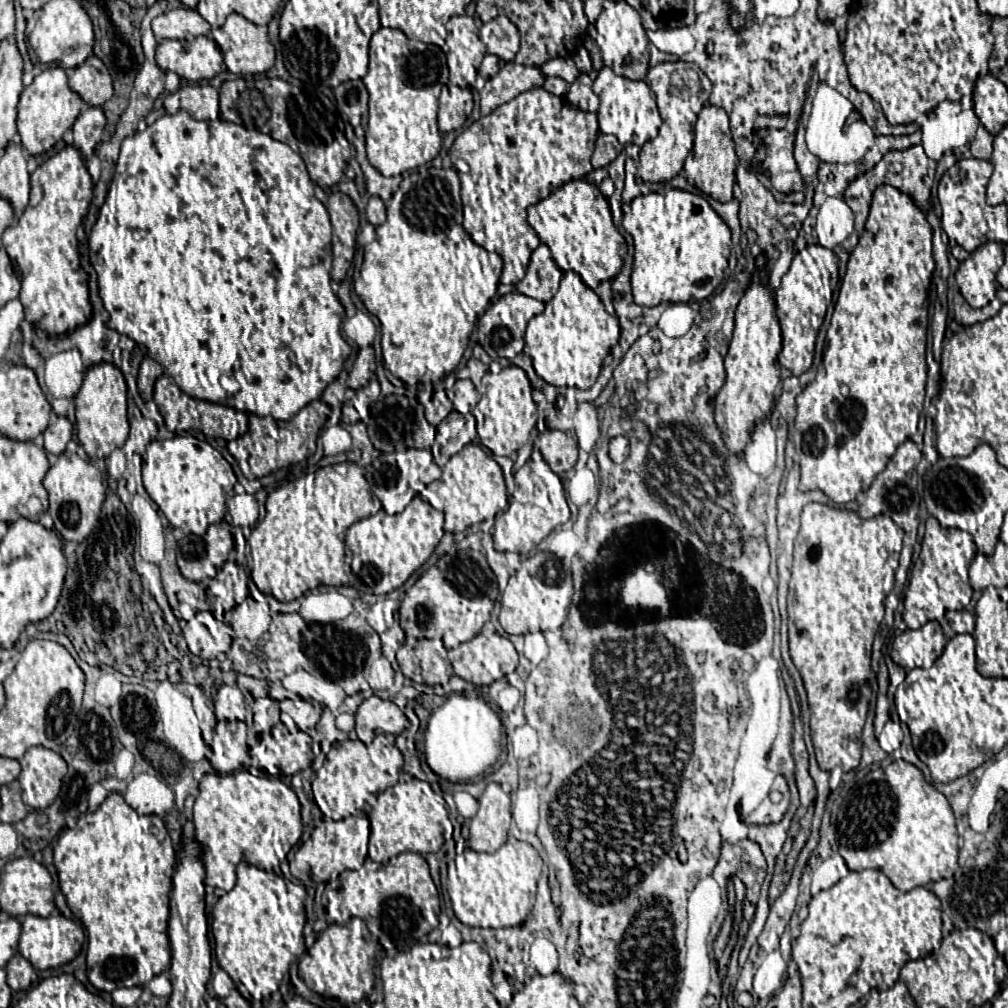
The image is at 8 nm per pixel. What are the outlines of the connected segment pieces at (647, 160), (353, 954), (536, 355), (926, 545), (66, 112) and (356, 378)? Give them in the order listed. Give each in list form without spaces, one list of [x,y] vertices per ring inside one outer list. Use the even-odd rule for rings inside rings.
[[[664,62],[648,70],[646,84],[656,96],[658,110],[662,116],[660,132],[654,140],[648,140],[638,158],[638,174],[644,182],[668,182],[680,174],[686,156],[692,150],[694,140],[694,122],[698,112],[708,102],[712,82],[708,76],[692,62]]]
[[[355,917],[344,925],[330,924],[318,934],[314,946],[300,958],[298,974],[306,986],[320,996],[334,998],[345,1004],[360,1002],[374,988],[374,958],[379,949],[362,919]]]
[[[564,272],[560,288],[546,310],[528,322],[523,353],[532,358],[536,374],[552,386],[590,388],[606,354],[620,338],[620,322],[604,310],[600,298],[574,272]]]
[[[932,516],[926,520],[920,564],[913,564],[902,600],[902,618],[908,628],[920,628],[930,620],[942,620],[946,610],[962,610],[968,606],[973,595],[972,586],[968,584],[968,566],[974,556],[976,544],[968,532],[958,528],[942,528]]]
[[[60,66],[48,68],[42,74],[38,74],[34,82],[24,88],[24,92],[20,94],[20,102],[18,102],[18,122],[16,124],[18,124],[22,148],[32,156],[40,156],[52,150],[56,142],[62,140],[62,134],[68,128],[72,128],[72,124],[76,122],[78,114],[82,112],[82,104],[84,102],[78,98],[78,94],[74,94],[68,88],[66,72]]]
[[[366,347],[364,350],[360,350],[360,354],[358,354],[356,362],[354,362],[354,368],[348,374],[348,386],[354,388],[354,390],[366,386],[374,376],[376,367],[377,363],[374,349],[372,347]]]

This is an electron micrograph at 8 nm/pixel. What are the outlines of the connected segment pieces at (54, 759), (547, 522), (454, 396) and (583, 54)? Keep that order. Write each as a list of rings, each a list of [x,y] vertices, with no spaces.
[[[32,746],[20,760],[22,800],[34,810],[48,808],[60,792],[66,774],[64,758],[44,746]]]
[[[534,448],[532,458],[515,473],[515,480],[520,488],[516,494],[510,496],[508,510],[502,516],[498,516],[498,520],[496,520],[494,548],[498,552],[518,552],[520,556],[526,556],[556,526],[568,522],[570,508],[566,504],[566,496],[564,496],[560,478],[544,462],[538,448]]]
[[[458,379],[446,394],[453,404],[454,410],[461,414],[469,413],[478,403],[478,394],[470,380]]]
[[[584,46],[574,54],[574,62],[576,62],[578,70],[582,70],[582,72],[590,72],[592,70],[592,60],[590,60],[590,54],[588,54],[588,50]]]

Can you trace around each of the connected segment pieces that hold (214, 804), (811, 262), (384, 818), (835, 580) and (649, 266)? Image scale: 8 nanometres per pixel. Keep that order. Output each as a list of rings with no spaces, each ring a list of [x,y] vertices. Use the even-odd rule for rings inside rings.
[[[246,770],[234,772],[234,774],[224,774],[224,776],[222,774],[204,774],[200,780],[200,794],[194,802],[192,818],[194,818],[194,828],[196,828],[194,840],[202,848],[200,860],[206,870],[206,884],[214,886],[214,888],[222,888],[226,892],[234,888],[236,866],[242,860],[252,862],[260,870],[280,874],[280,862],[274,854],[272,842],[282,842],[286,846],[284,850],[288,852],[302,836],[300,802],[296,798],[294,790],[278,779],[274,780],[269,776],[254,776]]]
[[[819,244],[796,252],[790,270],[782,276],[780,288],[774,294],[776,312],[782,326],[782,350],[778,354],[778,362],[794,376],[800,376],[812,366],[816,336],[824,322],[827,308],[832,303],[832,293],[838,282],[838,258],[832,250]]]
[[[408,780],[390,786],[378,796],[376,806],[368,814],[370,822],[370,837],[368,857],[380,864],[386,864],[390,858],[402,852],[430,854],[438,852],[444,844],[444,832],[453,832],[453,825],[446,810],[446,802],[441,794],[430,788],[428,782]]]
[[[810,502],[804,506],[802,510],[802,526],[794,544],[794,566],[792,566],[792,578],[790,578],[790,592],[788,592],[788,640],[790,640],[790,656],[794,666],[800,670],[802,678],[804,678],[804,686],[808,692],[808,704],[810,704],[810,728],[812,728],[812,742],[816,748],[816,760],[820,764],[822,770],[832,770],[834,766],[840,766],[844,772],[854,770],[860,762],[860,748],[862,742],[858,740],[862,734],[862,726],[868,714],[868,704],[870,704],[870,682],[868,676],[872,674],[870,668],[870,650],[872,650],[872,642],[876,636],[876,630],[880,626],[885,615],[884,600],[888,594],[893,591],[895,582],[895,572],[898,568],[898,558],[900,558],[900,550],[902,550],[902,528],[886,514],[878,514],[878,518],[870,518],[864,520],[858,516],[858,512],[846,510],[846,508],[832,508],[826,504],[818,504],[818,502]]]
[[[676,188],[638,196],[622,226],[634,238],[632,296],[636,304],[700,302],[720,286],[728,268],[730,228],[704,196]]]

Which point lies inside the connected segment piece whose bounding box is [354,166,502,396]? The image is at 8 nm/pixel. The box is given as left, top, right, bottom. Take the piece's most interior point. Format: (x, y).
(421, 277)

